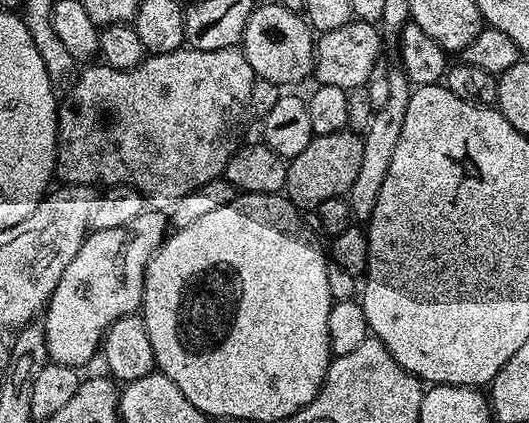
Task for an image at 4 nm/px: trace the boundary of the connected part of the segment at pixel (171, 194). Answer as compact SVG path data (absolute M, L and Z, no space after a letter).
M182 46L167 54L146 55L145 61L131 70L115 70L104 62L93 62L82 68L85 69L82 72L80 69L76 73L75 79L68 85L68 87L70 86L69 93L65 97L63 95L60 97L57 106L57 167L55 172L58 177L62 176L65 184L90 186L105 184L101 186L134 188L145 197L150 209L165 208L165 210L169 210L172 209L176 200L191 194L191 190L218 179L224 173L227 162L242 143L241 135L245 132L245 119L250 119L251 116L249 103L251 102L251 86L255 77L245 53L241 51L240 47L224 48L223 50L195 50Z

